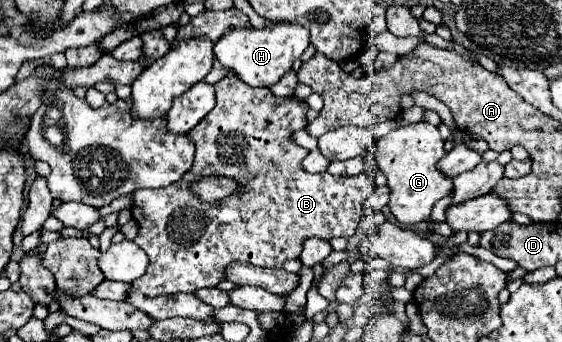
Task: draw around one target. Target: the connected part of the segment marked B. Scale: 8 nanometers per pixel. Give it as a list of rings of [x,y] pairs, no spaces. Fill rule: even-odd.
[[[225,77],[221,79],[217,85],[215,85],[215,91],[217,91],[217,105],[205,115],[205,119],[193,127],[187,135],[189,139],[195,143],[195,163],[191,167],[189,173],[183,175],[181,181],[169,185],[169,187],[163,187],[163,189],[139,189],[133,193],[133,207],[131,207],[131,215],[133,219],[137,221],[139,225],[139,235],[135,237],[135,243],[147,253],[149,257],[149,267],[145,271],[145,275],[141,275],[139,279],[135,279],[133,287],[143,291],[143,295],[147,297],[157,297],[157,295],[173,295],[173,293],[193,293],[197,289],[203,289],[203,287],[217,287],[223,279],[225,279],[225,269],[229,267],[229,263],[233,261],[245,261],[245,263],[251,263],[255,267],[263,267],[263,269],[277,269],[281,267],[285,261],[289,259],[297,259],[301,255],[301,249],[303,249],[303,241],[307,237],[319,237],[319,239],[331,239],[331,237],[351,237],[357,229],[357,225],[361,223],[363,219],[363,201],[369,197],[369,193],[373,191],[373,177],[369,177],[365,171],[355,175],[355,177],[333,177],[329,173],[319,173],[319,175],[311,175],[307,173],[303,167],[301,167],[301,161],[307,157],[307,149],[299,147],[295,141],[291,141],[291,133],[305,127],[305,111],[307,111],[307,103],[299,103],[297,99],[279,99],[275,97],[269,89],[255,89],[255,87],[247,87],[247,83],[239,81],[239,79],[233,79],[233,77]],[[219,171],[223,171],[225,177],[231,177],[233,181],[237,181],[237,185],[241,187],[239,193],[231,195],[231,197],[225,197],[221,201],[215,201],[215,203],[207,203],[207,201],[201,201],[199,197],[195,197],[195,193],[191,191],[191,183],[199,181],[201,177],[219,177]]]

